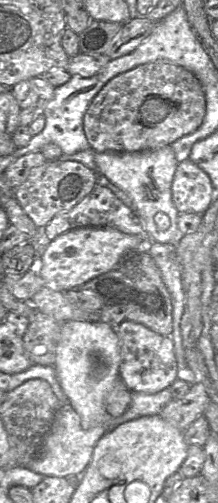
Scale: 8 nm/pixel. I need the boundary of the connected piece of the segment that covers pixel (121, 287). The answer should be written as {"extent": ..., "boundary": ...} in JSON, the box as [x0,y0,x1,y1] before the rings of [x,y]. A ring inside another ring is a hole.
{"extent":[76,251,173,337],"boundary":[[[135,251],[126,255],[113,270],[85,282],[76,289],[92,291],[107,305],[123,306],[127,320],[142,324],[163,337],[171,337],[173,332],[171,296],[158,267],[146,251]]]}

